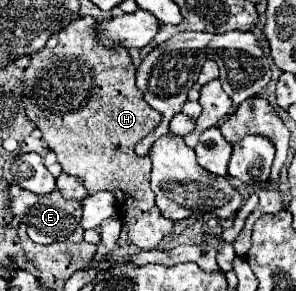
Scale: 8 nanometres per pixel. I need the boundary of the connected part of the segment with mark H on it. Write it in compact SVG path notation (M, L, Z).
M78 17L74 19L74 23L70 23L70 27L58 33L58 45L54 49L44 47L40 53L32 55L32 63L24 71L26 111L36 111L34 115L30 115L30 119L40 125L38 129L42 131L42 139L58 155L58 163L62 165L62 169L70 175L80 177L88 195L94 195L102 189L110 191L120 203L118 217L128 229L132 243L140 249L156 249L178 221L166 219L158 211L154 191L150 189L150 155L136 155L134 147L140 139L144 139L160 125L162 113L148 107L142 99L142 91L138 91L138 87L134 85L136 67L128 55L128 49L122 45L104 47L98 41L96 25L98 23L94 17Z

